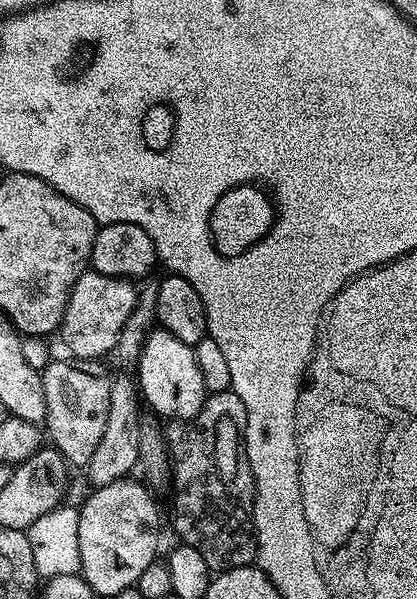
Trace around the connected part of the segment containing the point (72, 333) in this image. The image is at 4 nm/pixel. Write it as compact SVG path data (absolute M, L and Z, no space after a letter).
M86 271L79 275L79 279L73 284L71 295L67 299L65 314L61 320L59 338L70 349L72 356L77 359L101 359L104 353L112 354L116 347L116 340L125 324L127 317L135 307L137 289L132 280L123 277L108 277L102 273Z

